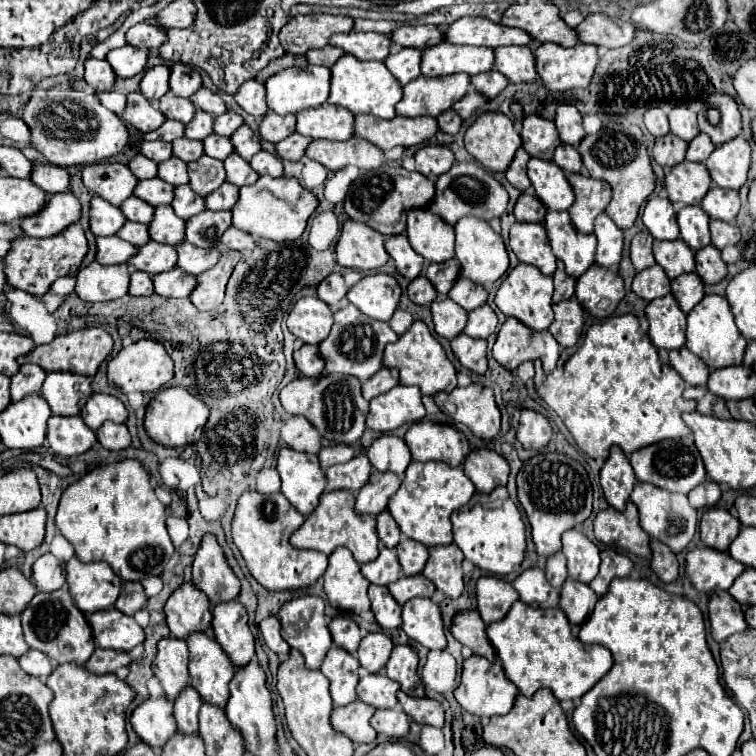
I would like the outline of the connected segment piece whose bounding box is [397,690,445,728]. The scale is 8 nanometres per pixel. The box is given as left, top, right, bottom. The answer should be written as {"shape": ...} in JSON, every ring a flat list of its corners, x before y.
{"shape":[[397,692,397,700,403,706,403,712,417,724,429,724,429,726,437,726,443,728,445,722,445,712,441,708,441,704,437,700,431,698,413,698,407,696,405,692]]}

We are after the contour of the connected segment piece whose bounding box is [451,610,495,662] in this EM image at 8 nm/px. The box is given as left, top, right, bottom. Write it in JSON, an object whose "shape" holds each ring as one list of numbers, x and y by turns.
{"shape":[[477,610,455,614,451,632,463,646,469,646,473,654,483,656,489,662,495,662,495,650,485,634,485,622,481,622,481,616,477,616]]}

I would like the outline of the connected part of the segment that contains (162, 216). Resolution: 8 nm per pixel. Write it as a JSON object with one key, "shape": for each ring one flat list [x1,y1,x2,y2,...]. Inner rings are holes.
{"shape":[[169,206,155,208,153,220,149,222,149,236,155,242,175,246,185,238,185,220,177,218]]}

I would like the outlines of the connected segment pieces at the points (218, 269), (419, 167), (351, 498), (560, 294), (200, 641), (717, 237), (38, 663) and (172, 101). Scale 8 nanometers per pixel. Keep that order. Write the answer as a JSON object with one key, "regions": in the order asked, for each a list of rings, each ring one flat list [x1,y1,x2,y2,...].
{"regions":[[[221,248,221,260,213,268,195,276,197,286,189,294,189,300,195,304,197,310,207,312,207,310,215,310,217,306,221,306,227,280,231,276,235,264,239,262,239,258,241,258,239,252]],[[423,146,415,154,415,170,423,176,437,180,455,162,453,152,447,146]],[[335,490,325,492,319,500,319,506,307,516,303,526,291,536,291,546,303,548,303,550,317,550,323,554,331,554,335,548,345,546,353,552,355,560,359,564,371,562,379,554,379,538,375,532,375,518,369,514,355,514,355,494,347,490]],[[561,260,557,262,557,270,553,274,555,278,555,294,553,294,553,302,561,302,561,300,567,300,575,294,575,278,569,276,565,272,565,266,561,264]],[[211,634,189,636,189,674,191,686,199,692,201,700,217,708,225,708,229,698,229,682,235,672,225,660,225,652,217,648,217,642]],[[711,220,711,240,713,246,723,250,729,244,737,244,741,238,741,230,733,222,723,222,723,220]],[[29,650,19,658,21,668,29,674,29,676,37,676,37,678,47,678,53,672,51,660,49,656,45,656,39,650]],[[167,92,167,94,161,98,159,110,163,112,165,118,169,118,169,120,179,120,179,122,183,122,183,124,187,124,187,122,193,118,193,112,195,112,195,108,193,108,193,104,191,104,189,98,177,98,177,96,173,96,171,92]]]}

